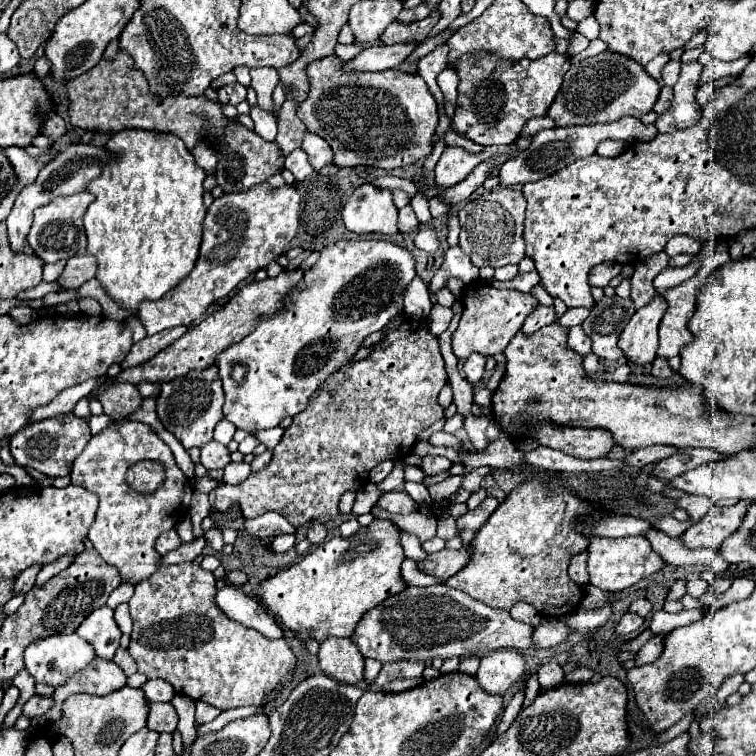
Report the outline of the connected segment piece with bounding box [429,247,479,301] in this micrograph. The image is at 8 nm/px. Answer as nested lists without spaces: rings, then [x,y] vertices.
[[[451,247],[445,253],[443,265],[437,269],[433,281],[429,283],[429,291],[431,291],[433,301],[437,299],[437,291],[443,289],[451,277],[461,279],[465,285],[471,285],[479,279],[479,267],[475,267],[471,263],[471,259],[459,247]]]

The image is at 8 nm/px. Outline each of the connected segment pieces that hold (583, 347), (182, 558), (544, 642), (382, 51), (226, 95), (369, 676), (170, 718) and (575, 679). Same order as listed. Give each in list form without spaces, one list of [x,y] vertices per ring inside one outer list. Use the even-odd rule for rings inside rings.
[[[581,325],[569,329],[569,339],[567,339],[567,343],[571,345],[571,349],[575,349],[575,351],[581,353],[581,355],[591,353],[591,339],[585,335],[585,331],[583,331]]]
[[[197,537],[191,543],[183,543],[179,549],[163,555],[163,565],[173,565],[173,563],[185,563],[185,561],[193,561],[197,555],[201,555],[201,551],[205,549],[207,541],[205,537]]]
[[[545,619],[535,627],[533,633],[535,633],[533,645],[535,651],[539,651],[539,649],[553,649],[555,645],[559,645],[563,639],[567,639],[569,629],[563,619]]]
[[[373,45],[365,47],[359,55],[343,65],[347,71],[387,71],[399,67],[407,55],[415,49],[415,45]]]
[[[231,83],[231,85],[225,85],[217,91],[219,95],[219,101],[221,103],[231,103],[231,105],[239,105],[241,101],[245,101],[247,97],[247,89],[241,85],[241,83]]]
[[[365,659],[365,683],[367,685],[373,685],[379,669],[381,669],[381,665],[377,661],[374,659]]]
[[[151,703],[151,713],[147,717],[147,727],[157,733],[173,733],[177,729],[179,715],[171,703]]]
[[[577,667],[577,669],[573,669],[569,675],[565,675],[565,681],[567,681],[567,683],[587,683],[591,677],[593,677],[593,671],[591,671],[591,669]]]

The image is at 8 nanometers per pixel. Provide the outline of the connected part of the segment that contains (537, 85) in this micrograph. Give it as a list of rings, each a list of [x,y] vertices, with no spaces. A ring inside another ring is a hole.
[[[485,53],[461,57],[454,67],[460,80],[453,127],[479,145],[509,145],[519,137],[521,127],[529,119],[545,115],[569,67],[569,57],[559,53],[549,53],[541,59],[523,59],[519,63],[507,63]],[[471,57],[476,59],[474,64],[469,62]]]

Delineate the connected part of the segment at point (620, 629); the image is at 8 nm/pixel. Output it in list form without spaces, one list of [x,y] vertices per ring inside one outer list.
[[[623,613],[623,617],[619,619],[619,623],[617,623],[617,627],[615,627],[615,631],[619,633],[619,635],[623,635],[623,633],[631,633],[631,631],[635,631],[635,629],[639,629],[641,625],[643,625],[643,617],[641,615],[637,615],[637,613]]]

